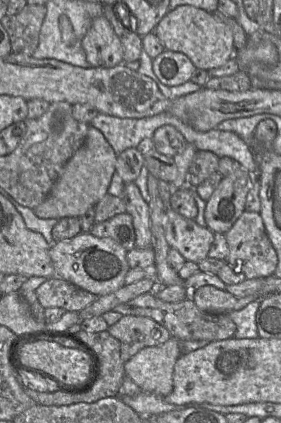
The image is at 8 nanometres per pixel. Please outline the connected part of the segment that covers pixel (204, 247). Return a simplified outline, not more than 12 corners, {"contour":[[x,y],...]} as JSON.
{"contour":[[169,205],[165,238],[186,261],[208,257],[214,233]]}

